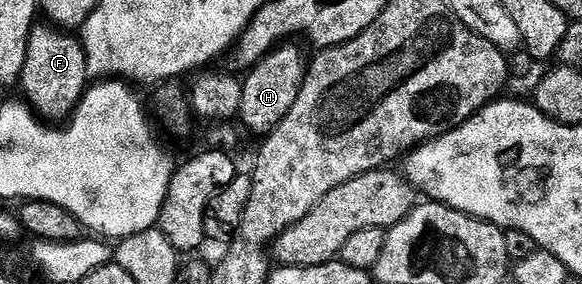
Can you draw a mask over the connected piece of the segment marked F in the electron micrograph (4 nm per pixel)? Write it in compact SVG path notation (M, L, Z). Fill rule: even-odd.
M45 21L34 25L29 33L27 61L23 61L19 80L20 90L26 91L26 102L34 112L49 121L66 120L85 94L89 80L87 57L80 38Z

